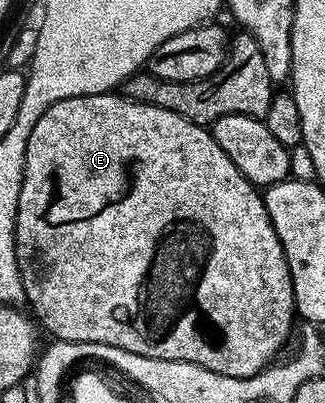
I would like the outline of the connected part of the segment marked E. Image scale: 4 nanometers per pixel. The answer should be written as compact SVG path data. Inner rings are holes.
M116 92L55 102L34 124L24 157L24 179L16 209L16 263L27 305L32 305L36 313L35 321L44 325L53 339L62 342L110 344L126 348L126 352L138 352L138 356L198 364L212 374L252 378L277 361L276 353L292 334L292 318L296 314L292 277L261 191L234 168L230 156L222 152L205 127L186 120L178 112L133 102Z

